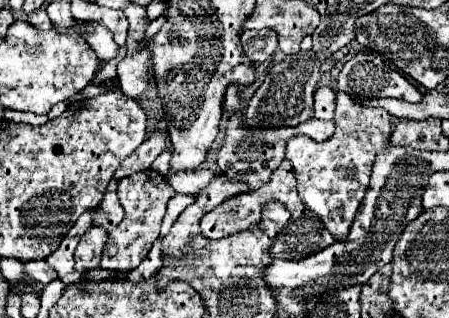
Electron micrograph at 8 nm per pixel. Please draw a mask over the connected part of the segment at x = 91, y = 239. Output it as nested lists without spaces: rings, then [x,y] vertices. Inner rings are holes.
[[[91,227],[83,237],[81,243],[75,251],[75,271],[79,273],[87,273],[91,269],[95,269],[99,265],[105,241],[107,241],[107,231],[103,231],[103,227]]]

